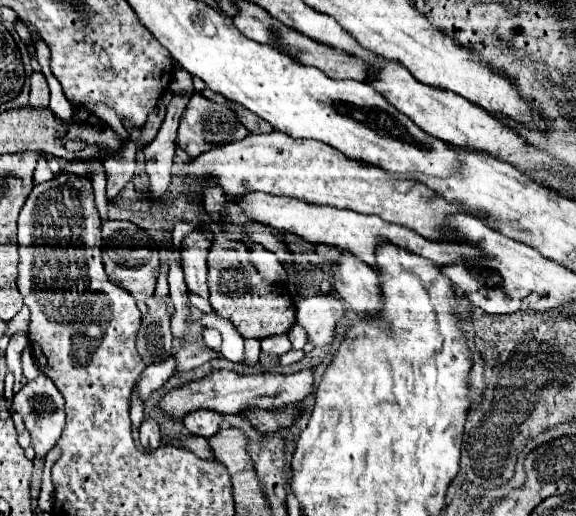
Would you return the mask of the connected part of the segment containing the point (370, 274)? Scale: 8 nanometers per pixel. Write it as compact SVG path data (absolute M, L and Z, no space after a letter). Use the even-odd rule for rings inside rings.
M340 252L340 260L332 264L332 278L332 288L356 314L372 316L372 312L380 310L378 276L352 252Z

